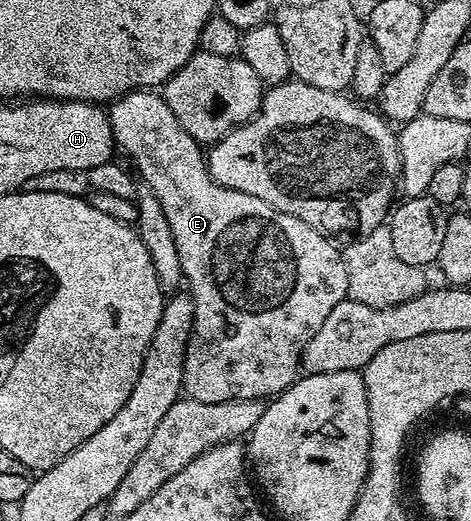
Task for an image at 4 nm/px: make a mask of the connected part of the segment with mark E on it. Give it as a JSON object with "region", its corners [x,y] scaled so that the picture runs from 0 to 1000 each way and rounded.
{"region":[[[291,171],[282,179],[268,179],[263,186],[255,186],[231,202],[231,223],[236,242],[240,244],[240,259],[244,261],[246,280],[255,288],[270,292],[270,301],[280,309],[276,315],[291,326],[293,338],[299,342],[301,353],[312,355],[321,363],[325,374],[333,378],[333,388],[342,390],[342,399],[350,405],[350,417],[359,424],[361,441],[367,447],[367,463],[374,466],[376,488],[382,491],[384,520],[389,522],[389,539],[401,557],[401,568],[410,582],[410,624],[406,628],[406,649],[397,660],[393,674],[393,697],[389,699],[389,754],[408,770],[425,770],[427,774],[478,774],[480,770],[512,770],[516,766],[575,766],[586,758],[603,754],[607,747],[631,729],[631,718],[637,714],[635,685],[643,679],[648,658],[656,658],[656,651],[665,651],[665,643],[673,643],[682,620],[690,620],[690,612],[699,605],[699,597],[707,597],[707,589],[715,589],[715,582],[739,576],[737,568],[737,514],[732,512],[732,497],[724,484],[722,472],[692,447],[677,447],[665,436],[656,436],[656,428],[648,428],[639,420],[631,420],[622,413],[614,413],[605,405],[588,405],[588,397],[580,397],[571,390],[563,390],[563,382],[546,382],[546,374],[520,374],[520,367],[495,367],[486,359],[465,355],[448,344],[448,330],[439,326],[439,303],[433,288],[427,284],[425,273],[410,267],[410,259],[401,259],[401,251],[393,251],[393,244],[384,244],[384,236],[376,236],[376,221],[367,221],[367,213],[359,213],[359,198],[350,198],[350,190],[335,177],[314,175],[308,171]]]}

